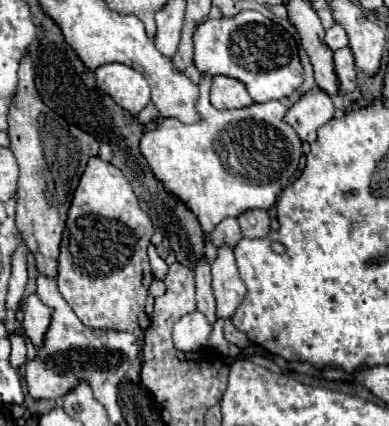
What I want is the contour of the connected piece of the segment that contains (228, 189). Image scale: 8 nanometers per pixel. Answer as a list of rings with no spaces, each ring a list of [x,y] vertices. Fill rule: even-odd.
[[[205,75],[205,87],[201,87],[199,123],[185,125],[177,119],[163,119],[157,129],[141,137],[141,153],[155,177],[197,215],[205,233],[213,231],[227,217],[239,217],[251,209],[271,209],[295,175],[303,155],[301,139],[283,119],[289,109],[283,101],[271,99],[261,105],[253,103],[243,109],[219,111],[209,103],[211,79],[211,75]],[[223,125],[225,159],[217,151]]]

